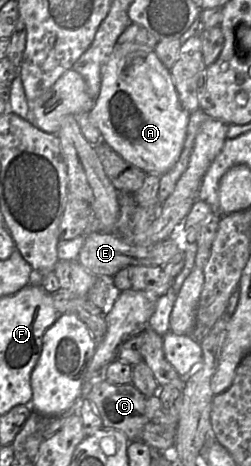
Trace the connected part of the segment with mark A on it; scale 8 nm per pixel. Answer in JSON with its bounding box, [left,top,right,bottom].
[89,42,190,176]

